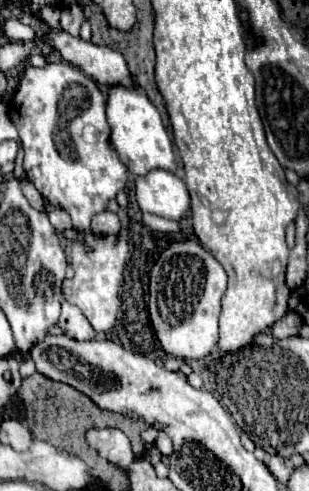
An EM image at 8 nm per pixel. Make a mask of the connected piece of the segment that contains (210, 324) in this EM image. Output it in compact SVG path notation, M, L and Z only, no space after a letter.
M196 238L166 246L150 270L148 312L162 348L176 358L204 358L218 344L220 300L226 292L226 272Z

